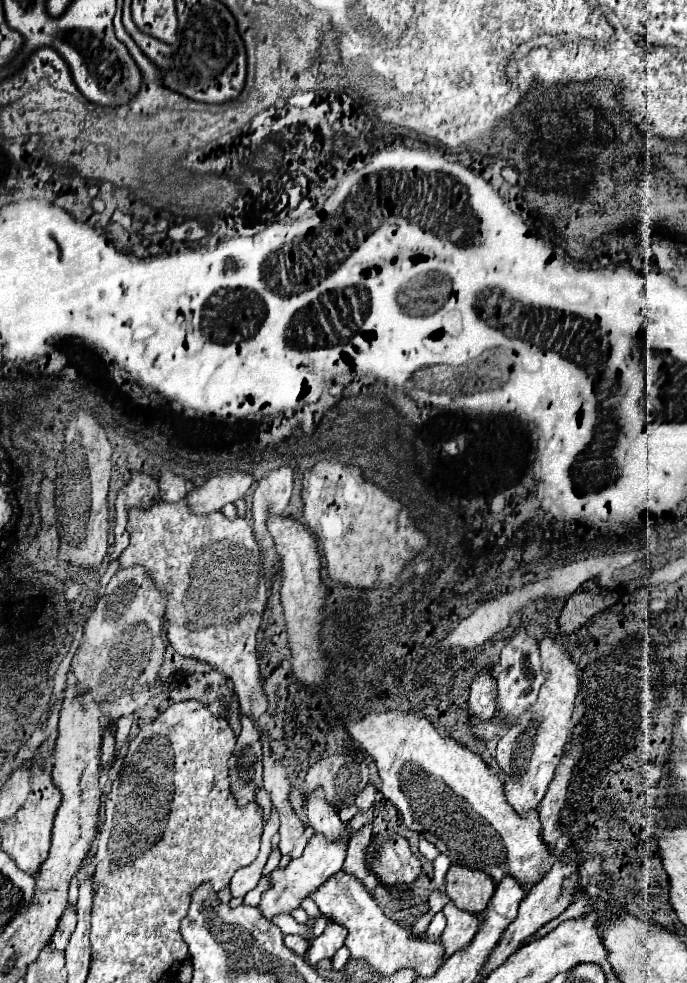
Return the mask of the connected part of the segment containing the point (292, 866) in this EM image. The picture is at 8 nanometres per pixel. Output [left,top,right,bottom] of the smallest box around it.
[258,834,346,922]

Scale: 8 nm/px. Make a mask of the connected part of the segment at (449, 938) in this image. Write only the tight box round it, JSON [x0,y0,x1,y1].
[438,902,480,960]

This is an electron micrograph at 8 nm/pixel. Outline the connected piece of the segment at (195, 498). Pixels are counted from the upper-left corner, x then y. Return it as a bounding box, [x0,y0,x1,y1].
[186,472,252,514]

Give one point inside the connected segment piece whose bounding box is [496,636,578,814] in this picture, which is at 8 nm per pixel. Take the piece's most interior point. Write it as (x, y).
(529, 752)

